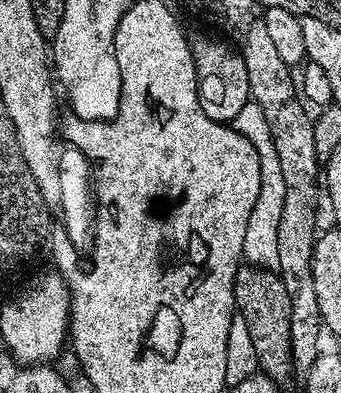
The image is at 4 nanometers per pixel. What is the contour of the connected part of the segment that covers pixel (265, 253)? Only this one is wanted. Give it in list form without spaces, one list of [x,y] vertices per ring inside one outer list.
[[[254,102],[246,103],[240,103],[236,107],[233,127],[237,130],[237,134],[253,142],[253,150],[257,150],[261,158],[261,191],[257,194],[253,214],[249,214],[249,226],[245,226],[243,260],[249,264],[275,266],[277,265],[277,226],[281,226],[281,206],[285,206],[285,181],[281,179],[281,162],[277,162],[277,150],[273,146],[273,134],[269,134],[269,122],[265,122],[265,114],[261,114],[261,106],[257,106]]]

